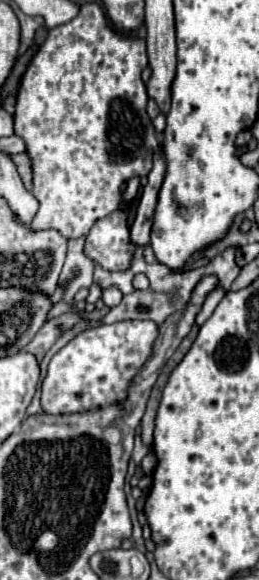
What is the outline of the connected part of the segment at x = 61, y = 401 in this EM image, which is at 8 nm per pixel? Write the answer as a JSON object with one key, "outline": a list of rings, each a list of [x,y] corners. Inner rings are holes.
{"outline":[[[126,319],[118,323],[100,323],[94,327],[88,327],[86,331],[74,335],[52,359],[48,365],[48,373],[42,381],[42,409],[48,415],[72,415],[72,413],[88,413],[98,411],[108,405],[118,405],[122,409],[122,403],[128,397],[128,387],[134,379],[134,375],[142,369],[142,365],[152,355],[154,341],[158,337],[158,325],[154,321],[138,321],[138,319]]]}

